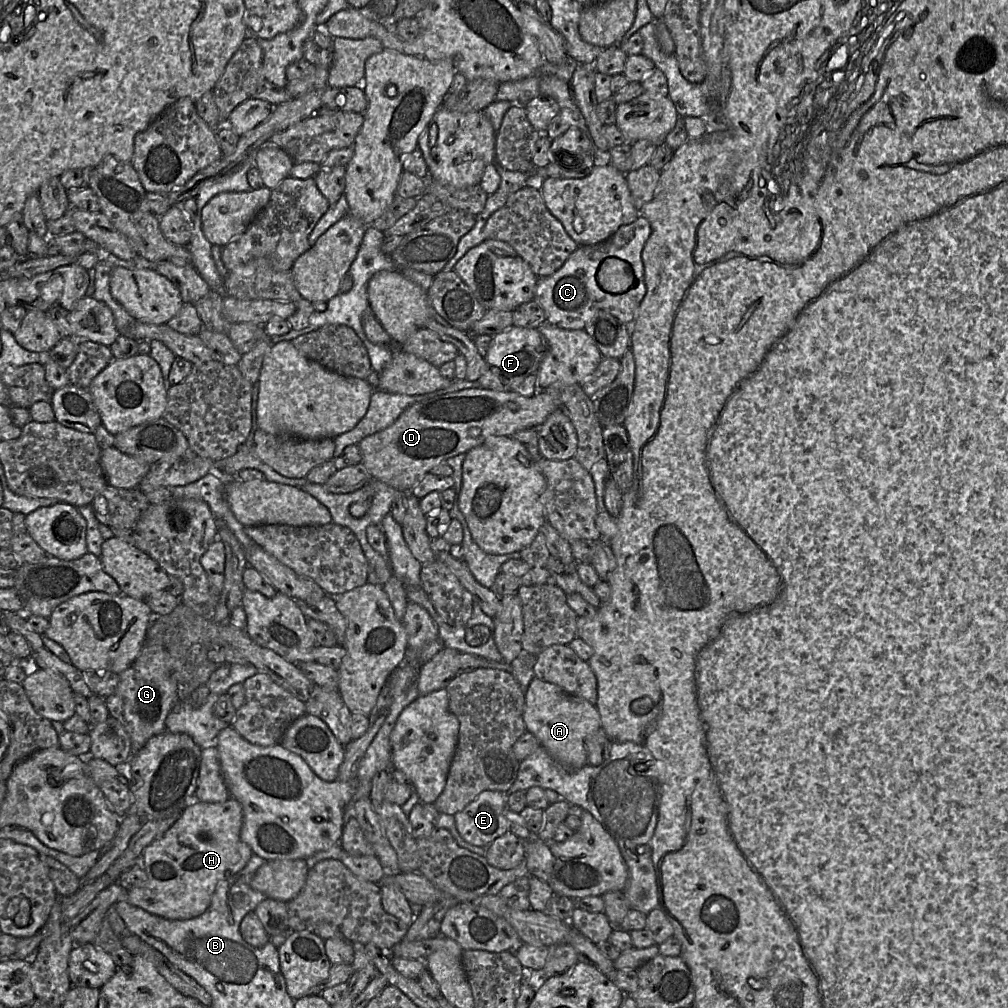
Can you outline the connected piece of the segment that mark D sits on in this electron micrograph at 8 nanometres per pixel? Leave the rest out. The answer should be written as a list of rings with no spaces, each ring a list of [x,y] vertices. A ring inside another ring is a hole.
[[[471,388],[438,395],[410,406],[392,425],[362,439],[358,444],[362,454],[361,462],[374,479],[384,482],[396,491],[408,493],[426,474],[431,473],[435,466],[447,459],[466,454],[482,445],[487,438],[513,436],[524,429],[538,428],[557,409],[553,396],[546,392],[537,392],[532,397],[525,397],[515,391]]]

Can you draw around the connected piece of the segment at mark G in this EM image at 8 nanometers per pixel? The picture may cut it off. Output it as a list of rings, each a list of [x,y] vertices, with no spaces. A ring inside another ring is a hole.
[[[220,539],[213,541],[201,557],[207,574],[211,595],[214,598],[212,611],[199,615],[182,603],[169,614],[155,615],[152,612],[146,640],[134,662],[119,674],[119,682],[105,703],[109,716],[117,719],[129,735],[132,754],[139,751],[153,736],[166,730],[165,721],[173,706],[180,699],[179,687],[173,679],[173,664],[185,657],[193,644],[231,646],[246,657],[259,672],[267,674],[275,683],[305,702],[315,686],[293,663],[271,649],[255,643],[245,630],[231,624],[219,624],[212,620],[219,600],[225,569],[225,547]]]

